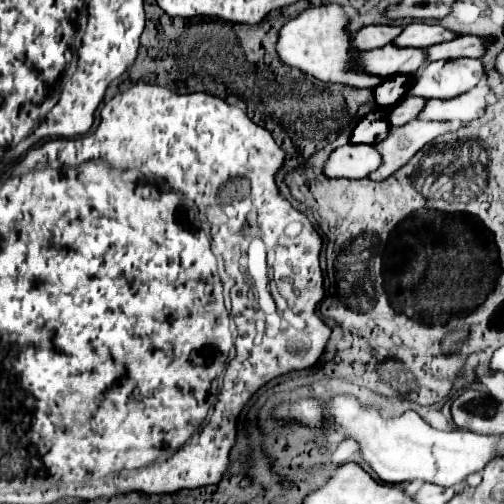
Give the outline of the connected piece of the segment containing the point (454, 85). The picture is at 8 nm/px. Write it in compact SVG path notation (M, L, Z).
M457 58L447 62L431 62L415 74L415 86L409 94L447 100L475 88L481 80L487 80L481 60Z

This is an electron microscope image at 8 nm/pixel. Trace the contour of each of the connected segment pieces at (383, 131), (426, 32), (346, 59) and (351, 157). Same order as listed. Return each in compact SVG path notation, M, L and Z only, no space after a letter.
M387 110L369 112L353 130L351 142L353 144L377 144L387 138L391 124L387 122Z
M415 22L405 26L405 30L393 40L395 46L413 46L413 48L427 48L433 44L441 44L447 40L457 38L457 32L451 32L439 24L425 24L425 22Z
M339 4L317 6L301 12L295 20L287 22L279 32L277 52L281 62L287 62L289 66L295 66L323 82L339 82L355 88L379 86L379 82L383 82L381 78L373 78L365 70L359 70L359 66L355 64L355 56L359 56L359 50L351 48L351 34L347 30L347 24L349 16Z
M341 146L327 164L325 174L329 178L367 178L383 164L383 158L375 146Z

